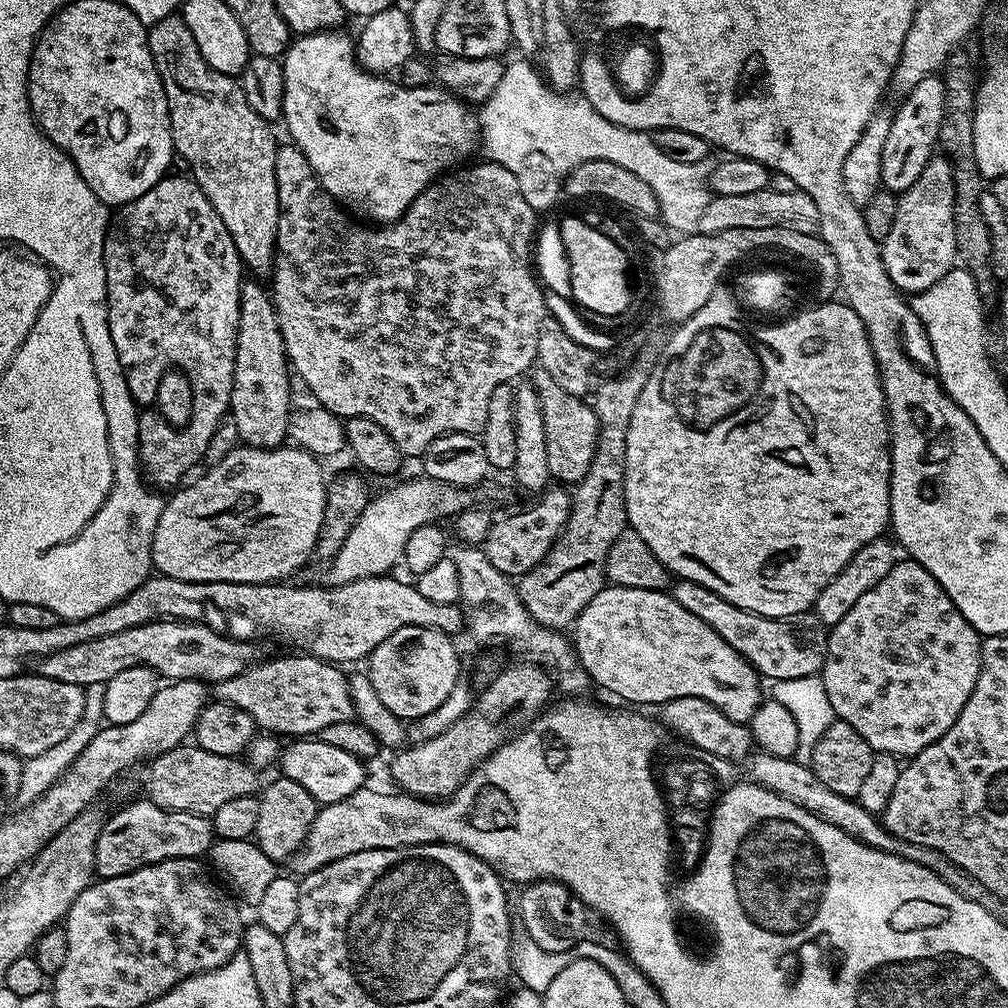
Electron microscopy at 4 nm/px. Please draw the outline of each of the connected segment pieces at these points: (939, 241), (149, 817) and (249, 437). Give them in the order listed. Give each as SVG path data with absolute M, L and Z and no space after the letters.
M933 155L932 160L918 174L918 182L910 186L898 196L898 214L894 214L894 226L890 226L890 234L882 241L884 265L896 287L904 294L915 294L922 290L930 290L938 278L942 278L957 263L954 246L954 174L952 162L943 155Z
M147 798L137 804L128 804L121 812L107 817L98 834L94 850L96 876L121 876L142 868L146 864L157 864L174 858L200 858L214 843L211 819L185 812L167 812Z
M241 283L230 419L238 426L240 439L247 447L278 448L288 440L288 417L293 407L288 376L288 355L269 289L265 285L263 288L260 284Z

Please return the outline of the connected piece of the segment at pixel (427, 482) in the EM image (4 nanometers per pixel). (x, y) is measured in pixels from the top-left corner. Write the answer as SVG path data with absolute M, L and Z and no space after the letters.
M419 478L408 480L381 496L373 495L369 499L366 510L354 522L354 530L350 530L350 538L342 542L342 550L333 560L327 561L323 583L328 586L348 584L352 580L361 580L367 576L383 576L393 571L395 564L404 559L406 541L410 534L418 530L418 526L431 524L436 516L454 518L459 512L469 507L469 489L455 488L437 480Z

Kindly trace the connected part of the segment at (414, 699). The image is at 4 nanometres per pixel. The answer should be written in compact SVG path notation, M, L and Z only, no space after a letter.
M406 626L390 634L382 646L372 651L366 672L387 710L401 720L411 722L438 711L447 702L460 676L460 656L452 640L453 637L447 632Z

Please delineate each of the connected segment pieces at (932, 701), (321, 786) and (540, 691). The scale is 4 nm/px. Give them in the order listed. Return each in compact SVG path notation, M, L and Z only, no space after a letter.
M911 558L901 559L827 633L824 668L819 672L835 719L844 720L871 746L873 753L911 758L930 746L958 718L980 673L982 637L962 618L940 583Z
M296 738L283 745L278 761L280 776L290 778L290 782L298 782L306 794L316 799L317 805L323 806L342 802L342 798L350 798L358 789L365 787L365 761L354 754L332 746L319 738Z
M532 662L516 663L520 664L512 664L509 668L502 669L500 673L497 671L492 681L483 685L481 692L484 693L473 702L472 709L462 713L449 728L442 729L437 736L432 736L429 740L414 745L413 748L405 747L393 755L396 757L392 760L392 776L396 779L395 787L401 793L409 792L409 797L437 802L452 796L464 785L467 776L484 763L487 756L494 754L505 742L524 731L541 712L545 711L552 688L554 692L554 680L549 669Z

